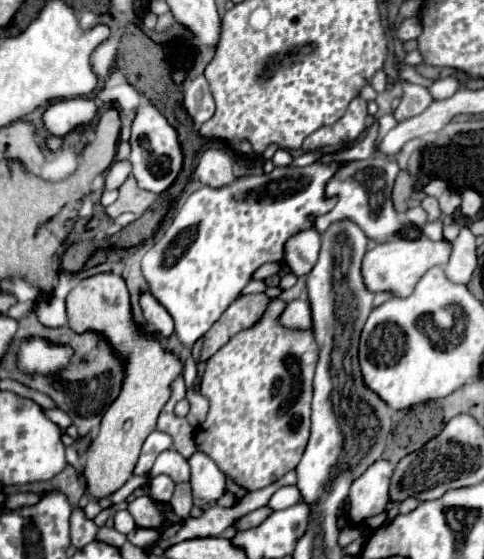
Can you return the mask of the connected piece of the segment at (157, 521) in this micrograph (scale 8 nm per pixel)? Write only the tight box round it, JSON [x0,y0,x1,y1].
[127,495,167,529]

